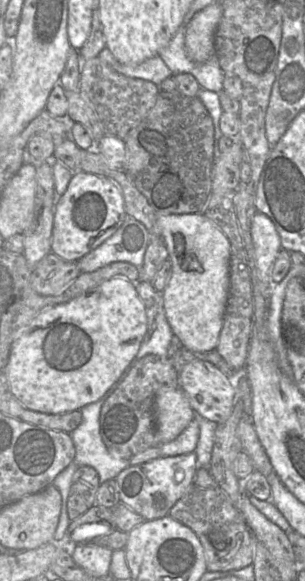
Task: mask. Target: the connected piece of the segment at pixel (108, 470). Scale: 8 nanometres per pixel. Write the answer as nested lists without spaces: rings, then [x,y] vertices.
[[[125,378],[120,383],[116,381],[98,401],[83,407],[80,410],[82,422],[70,433],[75,446],[73,462],[78,466],[93,467],[101,484],[115,479],[121,471],[130,467],[128,460],[110,454],[100,433],[101,408]]]

